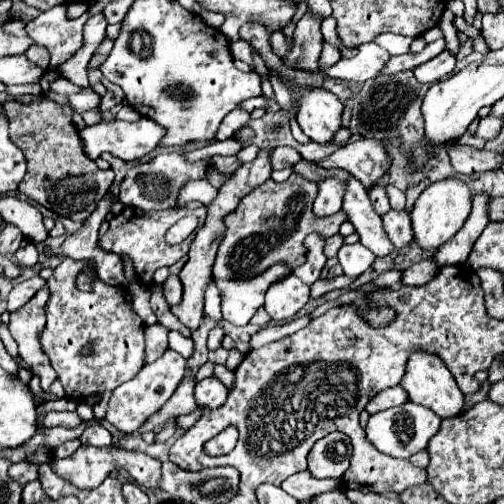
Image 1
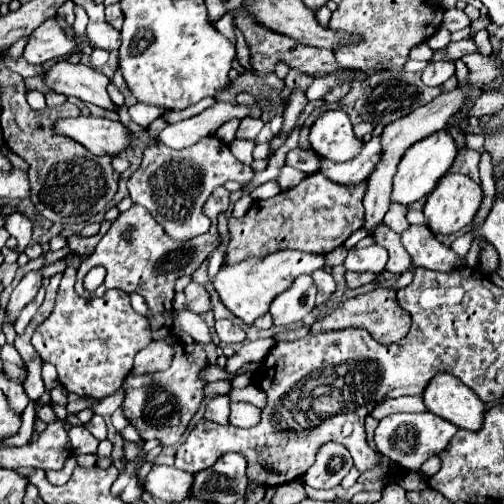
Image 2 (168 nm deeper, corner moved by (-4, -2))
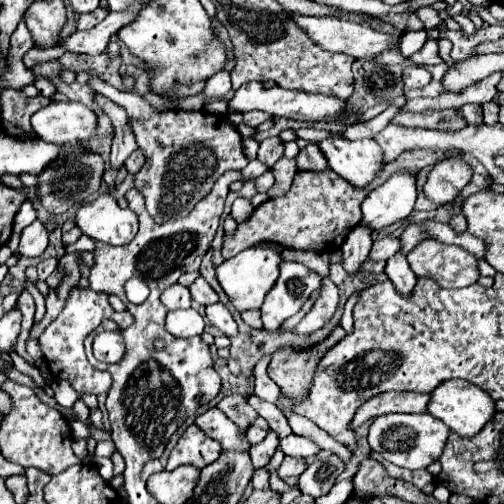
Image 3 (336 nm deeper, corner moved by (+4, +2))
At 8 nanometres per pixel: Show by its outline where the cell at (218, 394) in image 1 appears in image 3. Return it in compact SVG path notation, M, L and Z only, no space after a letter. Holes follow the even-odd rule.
M210 408L208 412L200 414L196 418L196 426L212 440L220 442L224 450L248 450L250 442L246 436L240 436L240 430L236 424L232 424L224 412L218 408Z

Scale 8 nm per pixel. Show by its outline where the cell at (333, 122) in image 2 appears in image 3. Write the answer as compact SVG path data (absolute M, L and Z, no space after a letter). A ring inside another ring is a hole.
M340 136L318 142L330 168L356 188L366 188L384 168L384 150L374 140L342 140Z

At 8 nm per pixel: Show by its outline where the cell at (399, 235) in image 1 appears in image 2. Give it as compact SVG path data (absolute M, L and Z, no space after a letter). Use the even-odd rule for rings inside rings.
M422 224L404 230L400 234L400 240L406 252L412 256L412 266L422 266L440 272L450 272L452 268L464 266L464 258L458 258L448 246L438 242L436 236L432 236L432 232L428 232L428 228Z

